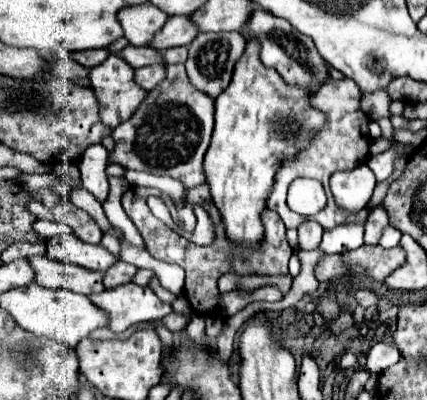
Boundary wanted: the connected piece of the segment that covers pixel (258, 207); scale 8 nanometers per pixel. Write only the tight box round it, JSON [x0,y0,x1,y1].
[204,41,326,249]

